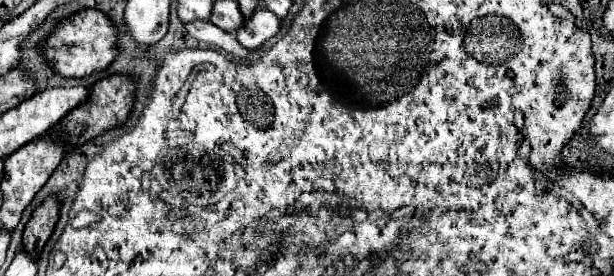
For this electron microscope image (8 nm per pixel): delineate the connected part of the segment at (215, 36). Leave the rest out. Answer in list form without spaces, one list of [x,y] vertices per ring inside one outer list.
[[[194,21],[194,23],[186,23],[186,31],[190,37],[198,39],[198,41],[204,41],[208,45],[214,45],[214,47],[220,47],[224,51],[228,51],[230,55],[234,57],[240,57],[240,59],[246,59],[248,57],[248,49],[244,49],[234,35],[218,29],[214,23],[210,21]]]

